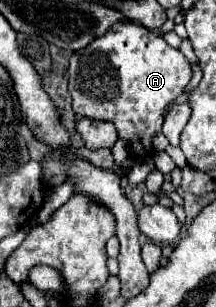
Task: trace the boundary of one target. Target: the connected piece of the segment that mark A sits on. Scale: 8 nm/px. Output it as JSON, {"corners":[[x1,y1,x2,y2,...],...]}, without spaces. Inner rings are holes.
{"corners":[[117,23,113,31,105,33,105,37,95,39,93,43,89,43,89,47,81,51,75,51,69,59,69,93,73,97,75,115,113,123,117,127,119,137,125,139,127,149,135,159,155,155,153,137,161,133,167,107,185,93,191,77,191,65,181,55,181,51,169,47,161,35,147,31,139,23]]}

